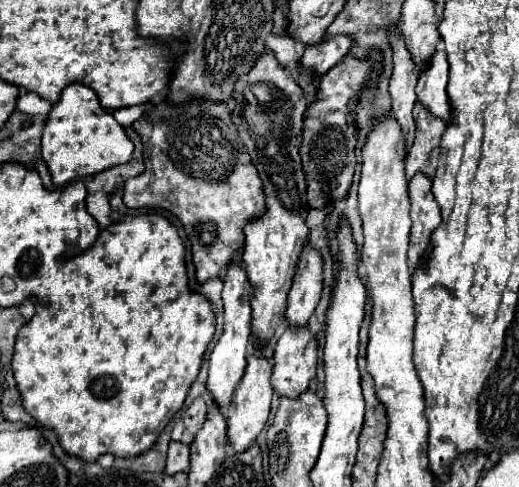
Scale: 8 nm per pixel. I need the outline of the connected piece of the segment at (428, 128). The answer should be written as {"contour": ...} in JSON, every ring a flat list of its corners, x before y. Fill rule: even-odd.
{"contour":[[415,102,413,120,417,124,417,132,415,132,413,150,407,156,405,174,409,180,415,176,415,172,423,172,429,178,433,178,437,170,437,160,439,160,441,136,447,124,441,122,439,118,433,118,419,102]]}

